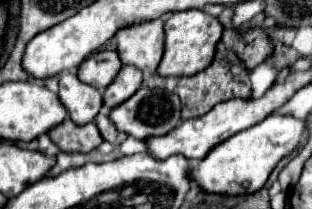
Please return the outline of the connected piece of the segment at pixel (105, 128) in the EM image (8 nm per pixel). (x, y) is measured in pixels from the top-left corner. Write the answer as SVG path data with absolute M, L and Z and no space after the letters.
M98 113L96 119L94 119L94 123L96 123L96 127L100 129L100 135L102 135L106 141L110 141L110 143L122 143L122 141L126 139L126 135L116 129L116 125L108 119L106 113Z

